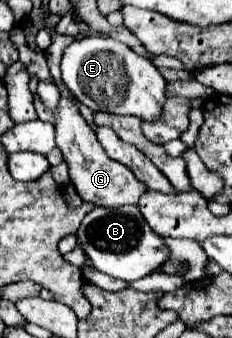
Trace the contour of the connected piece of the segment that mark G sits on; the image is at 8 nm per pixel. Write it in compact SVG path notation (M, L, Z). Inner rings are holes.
M60 96L54 116L56 116L56 144L62 150L64 162L70 168L70 180L72 180L78 196L84 202L90 202L94 206L104 206L104 208L136 204L138 196L142 196L142 192L146 192L146 188L142 188L142 184L138 184L138 180L130 172L130 168L126 168L106 156L106 152L100 148L100 142L98 142L94 130L86 124L86 120L80 114L80 102L74 96L70 96L70 98Z

